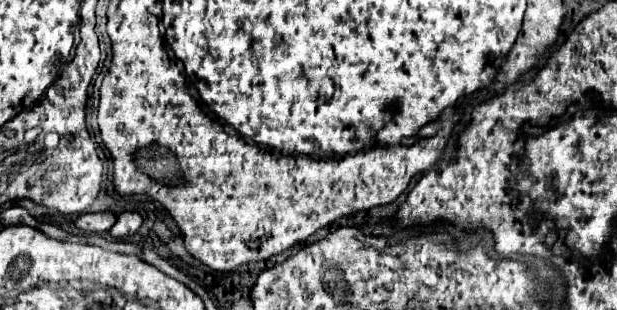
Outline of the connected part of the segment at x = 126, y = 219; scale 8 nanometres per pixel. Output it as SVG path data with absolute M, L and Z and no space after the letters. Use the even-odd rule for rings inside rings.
M123 212L117 216L117 222L113 224L109 232L113 238L123 240L123 238L133 236L139 230L139 226L141 226L141 216L137 212Z

